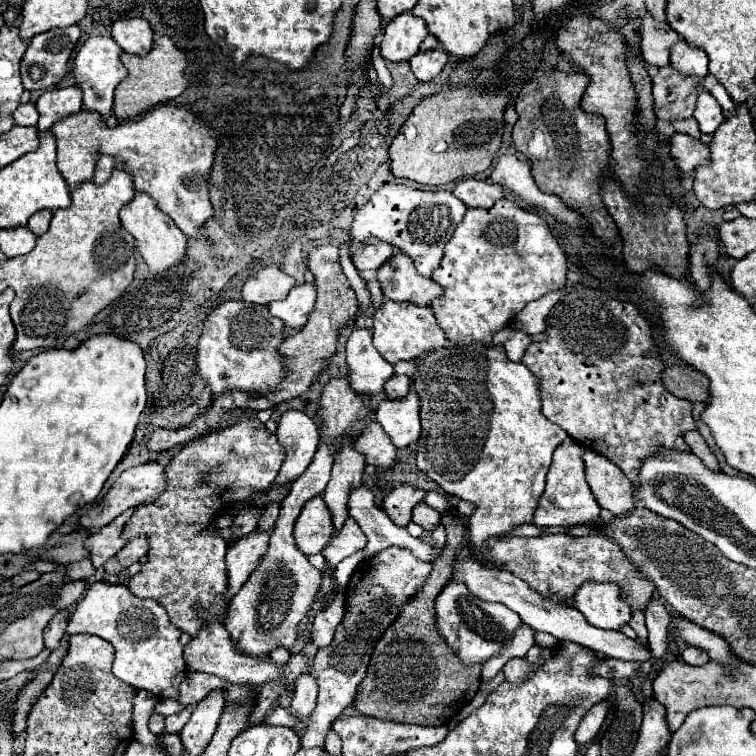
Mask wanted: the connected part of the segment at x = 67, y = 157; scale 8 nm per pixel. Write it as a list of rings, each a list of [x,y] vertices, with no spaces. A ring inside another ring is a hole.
[[[156,105],[150,109],[144,117],[122,121],[116,127],[102,127],[100,125],[100,115],[92,111],[78,111],[72,117],[60,119],[54,127],[52,133],[56,137],[58,145],[58,171],[62,173],[64,181],[70,187],[76,187],[84,181],[92,179],[94,165],[96,165],[96,153],[104,153],[113,157],[120,157],[122,165],[126,165],[128,173],[134,179],[134,185],[140,193],[148,193],[154,201],[156,207],[170,215],[172,221],[180,227],[180,231],[186,237],[204,237],[204,221],[214,215],[212,203],[208,199],[208,173],[214,163],[214,149],[216,141],[214,135],[206,125],[196,121],[198,117],[190,111],[190,107],[176,107],[176,105]]]

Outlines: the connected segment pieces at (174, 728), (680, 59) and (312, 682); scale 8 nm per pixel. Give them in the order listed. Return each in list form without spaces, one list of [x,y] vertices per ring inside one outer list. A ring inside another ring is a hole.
[[[190,709],[166,717],[166,733],[180,733],[180,729],[188,723],[188,719],[190,719]]]
[[[684,39],[672,47],[670,63],[674,69],[680,69],[684,77],[700,77],[704,79],[708,73],[708,55],[702,49],[690,47]]]
[[[302,673],[294,683],[290,713],[300,719],[308,717],[316,707],[316,695],[318,695],[316,677],[312,677],[312,673]]]

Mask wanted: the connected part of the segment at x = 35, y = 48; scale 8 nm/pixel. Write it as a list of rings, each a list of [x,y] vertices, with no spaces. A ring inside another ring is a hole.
[[[76,25],[72,27],[64,27],[64,29],[52,29],[40,35],[34,35],[28,43],[28,49],[20,61],[20,69],[22,69],[22,81],[24,81],[24,89],[28,91],[44,91],[54,87],[58,81],[62,81],[62,77],[68,73],[68,59],[74,51],[74,45],[80,39],[80,29]]]

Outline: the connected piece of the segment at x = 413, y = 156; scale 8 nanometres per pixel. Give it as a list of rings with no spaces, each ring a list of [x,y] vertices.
[[[482,87],[444,89],[422,99],[390,145],[392,173],[422,185],[444,185],[482,173],[492,165],[502,143],[508,99],[510,93],[506,89],[488,91]]]

